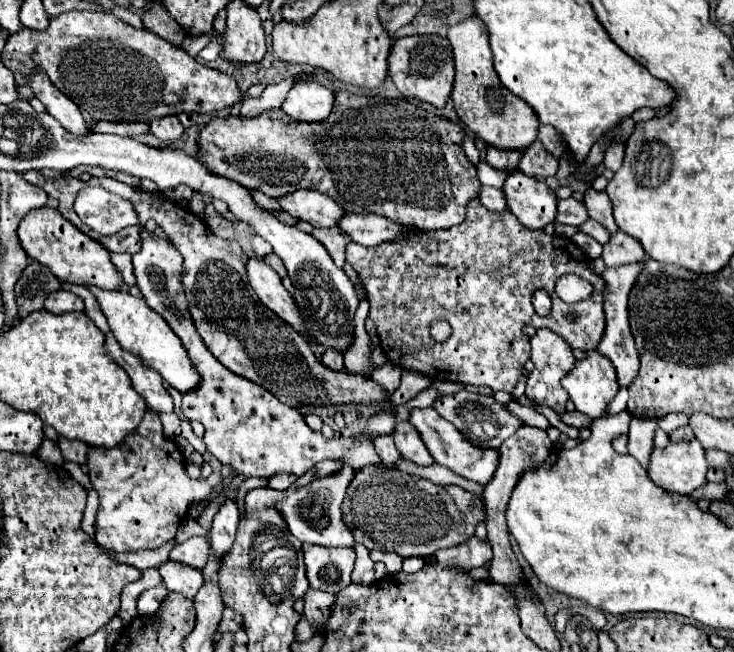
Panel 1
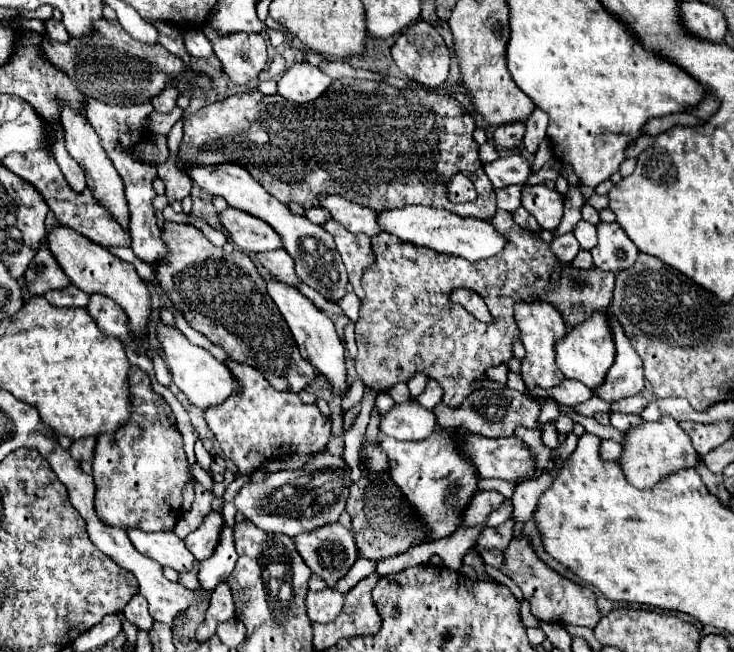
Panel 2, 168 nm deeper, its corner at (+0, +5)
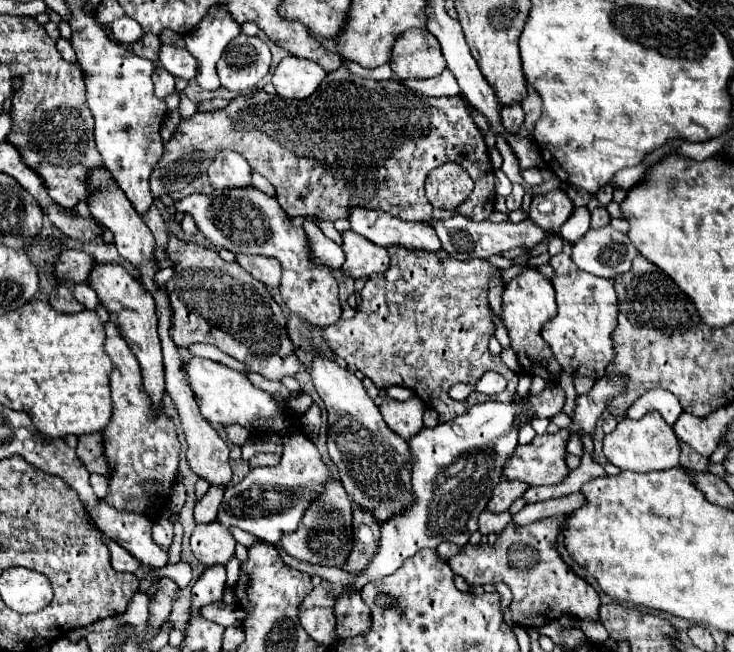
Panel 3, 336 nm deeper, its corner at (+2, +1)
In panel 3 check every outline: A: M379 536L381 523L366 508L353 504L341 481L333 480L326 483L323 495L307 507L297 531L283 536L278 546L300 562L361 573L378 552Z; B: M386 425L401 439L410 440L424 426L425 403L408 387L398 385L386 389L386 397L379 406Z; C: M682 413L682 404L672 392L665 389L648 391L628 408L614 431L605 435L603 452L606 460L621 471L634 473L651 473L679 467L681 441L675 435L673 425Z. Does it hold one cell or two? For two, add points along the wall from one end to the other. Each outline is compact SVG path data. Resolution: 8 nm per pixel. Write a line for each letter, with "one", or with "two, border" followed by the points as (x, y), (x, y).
A: two, border (353, 504), (351, 514), (352, 548), (342, 565), (343, 567)
B: two, border (386, 396), (402, 401), (414, 396)
C: two, border (624, 417), (636, 420), (648, 411), (655, 410), (672, 426)

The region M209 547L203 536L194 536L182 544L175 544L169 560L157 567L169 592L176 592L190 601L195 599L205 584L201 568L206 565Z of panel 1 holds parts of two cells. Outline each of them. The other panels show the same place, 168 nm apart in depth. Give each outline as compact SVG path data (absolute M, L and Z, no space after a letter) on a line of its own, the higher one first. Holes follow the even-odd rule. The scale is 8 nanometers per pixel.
M203 536L188 538L182 544L175 544L168 559L173 563L184 564L201 570L204 568L209 555L209 544Z
M165 561L157 567L169 592L176 592L184 599L193 601L201 586L205 584L202 571L184 564Z

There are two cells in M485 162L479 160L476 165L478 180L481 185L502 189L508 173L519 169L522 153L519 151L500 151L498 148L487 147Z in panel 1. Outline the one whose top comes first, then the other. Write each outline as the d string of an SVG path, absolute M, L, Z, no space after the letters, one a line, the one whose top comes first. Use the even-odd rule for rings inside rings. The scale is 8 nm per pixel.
M487 147L485 163L496 171L512 173L519 169L522 153L519 151L500 151L498 148Z
M479 160L478 165L476 165L478 180L480 180L481 185L487 185L502 189L505 177L508 173L504 171L496 171L494 168L488 167L488 164L484 160Z

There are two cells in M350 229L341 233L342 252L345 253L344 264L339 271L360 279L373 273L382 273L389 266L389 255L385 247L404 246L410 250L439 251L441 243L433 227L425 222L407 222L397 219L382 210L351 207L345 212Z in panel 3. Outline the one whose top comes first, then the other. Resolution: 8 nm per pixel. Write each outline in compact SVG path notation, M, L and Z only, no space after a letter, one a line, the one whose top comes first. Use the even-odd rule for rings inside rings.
M351 207L345 212L351 231L379 247L404 246L410 250L439 251L441 243L425 222L407 222L382 210Z
M351 230L341 233L341 237L345 260L339 268L340 272L347 277L360 279L386 271L389 266L389 255L384 247L379 247Z

